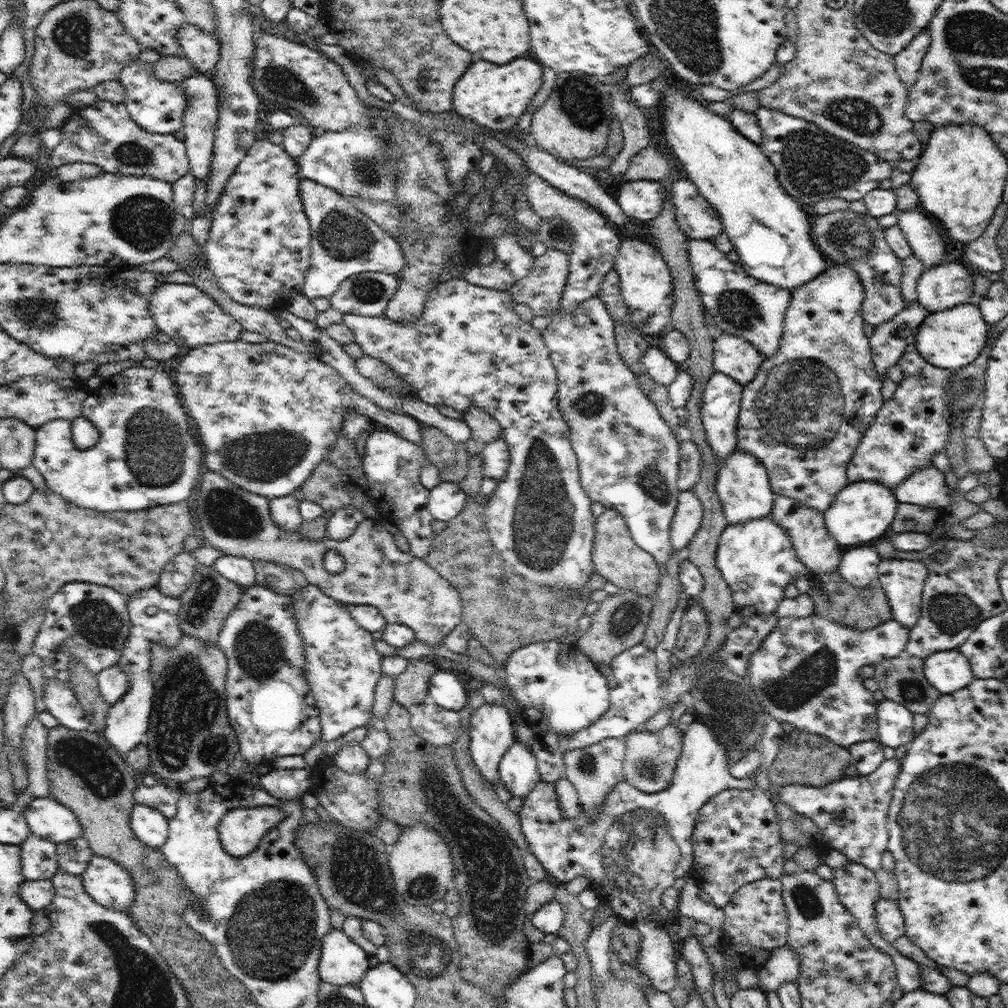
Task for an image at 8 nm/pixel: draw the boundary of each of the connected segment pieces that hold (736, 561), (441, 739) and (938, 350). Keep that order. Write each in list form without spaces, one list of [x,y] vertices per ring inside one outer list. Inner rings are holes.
[[[771,518],[729,524],[717,544],[716,566],[732,589],[732,598],[738,611],[744,606],[754,606],[758,615],[768,615],[777,610],[785,598],[786,584],[795,584],[798,576],[808,576],[808,567],[796,554],[788,531]]]
[[[427,700],[417,705],[416,712],[411,715],[411,728],[415,734],[436,747],[451,745],[458,736],[460,726],[460,717],[456,711],[441,707],[433,700]]]
[[[976,305],[961,306],[930,313],[918,327],[915,345],[918,352],[934,367],[954,371],[963,368],[978,358],[980,351],[986,346],[990,325],[983,320]]]

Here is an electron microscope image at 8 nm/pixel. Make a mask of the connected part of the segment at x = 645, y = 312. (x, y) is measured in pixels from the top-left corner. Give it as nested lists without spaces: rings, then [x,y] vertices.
[[[624,238],[613,261],[613,270],[618,274],[621,294],[632,324],[647,334],[665,332],[671,322],[674,286],[661,251],[638,238]]]

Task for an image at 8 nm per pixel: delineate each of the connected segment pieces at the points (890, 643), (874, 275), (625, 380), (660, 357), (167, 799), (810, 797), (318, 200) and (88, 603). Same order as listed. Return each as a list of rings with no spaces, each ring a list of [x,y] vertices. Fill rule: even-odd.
[[[816,614],[779,617],[776,627],[762,641],[756,654],[750,657],[748,673],[743,677],[754,690],[756,700],[762,704],[764,711],[780,724],[790,723],[795,730],[825,736],[840,747],[849,748],[852,744],[868,740],[879,742],[877,701],[873,692],[864,687],[862,677],[858,674],[863,666],[874,666],[904,653],[909,638],[910,630],[894,619],[858,631],[856,627],[846,625],[846,622]]]
[[[850,209],[836,210],[816,216],[811,223],[811,237],[818,251],[829,265],[849,267],[864,286],[865,298],[861,307],[865,323],[878,327],[893,320],[907,305],[901,294],[903,263],[890,249],[884,235],[885,228],[869,213],[861,214]]]
[[[598,296],[580,304],[570,315],[556,312],[541,333],[557,371],[560,412],[570,428],[570,442],[578,458],[583,489],[591,502],[600,502],[605,510],[616,510],[624,518],[634,542],[642,550],[650,552],[662,568],[673,553],[670,526],[680,494],[677,487],[680,443],[676,433],[661,418],[652,400],[644,394],[639,386],[639,378],[620,358],[615,340],[615,320],[610,317]]]
[[[648,347],[644,356],[642,356],[642,364],[652,380],[666,388],[676,379],[679,374],[680,366],[658,347]]]
[[[162,778],[156,780],[155,786],[139,784],[133,793],[134,800],[159,810],[168,819],[174,818],[178,801],[185,794],[184,783]]]
[[[885,759],[868,776],[852,778],[844,775],[838,781],[822,787],[794,784],[785,787],[780,798],[798,814],[816,823],[815,826],[820,828],[821,836],[830,849],[844,854],[849,863],[857,863],[875,871],[881,868],[881,857],[887,850],[887,814],[900,765],[900,760]]]
[[[300,178],[300,200],[311,231],[310,267],[301,292],[306,298],[329,300],[344,280],[362,272],[397,275],[404,269],[404,255],[397,240],[338,194],[338,191],[313,180]]]
[[[69,582],[49,598],[32,652],[42,657],[44,676],[60,679],[74,690],[68,672],[70,663],[84,663],[94,675],[110,668],[118,662],[130,627],[128,595],[96,583]]]

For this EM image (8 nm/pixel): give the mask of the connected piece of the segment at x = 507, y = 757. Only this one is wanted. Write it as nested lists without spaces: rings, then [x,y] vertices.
[[[517,740],[504,754],[498,772],[502,784],[516,798],[526,798],[541,781],[535,755],[528,744]]]

